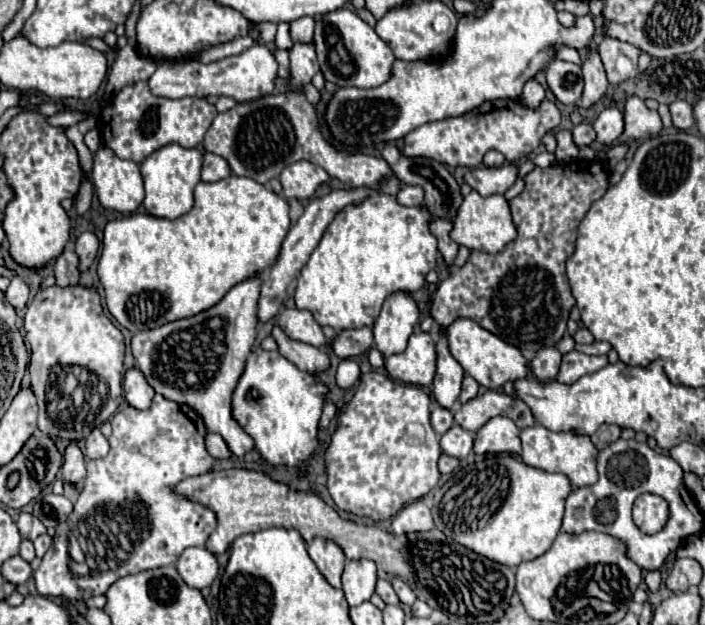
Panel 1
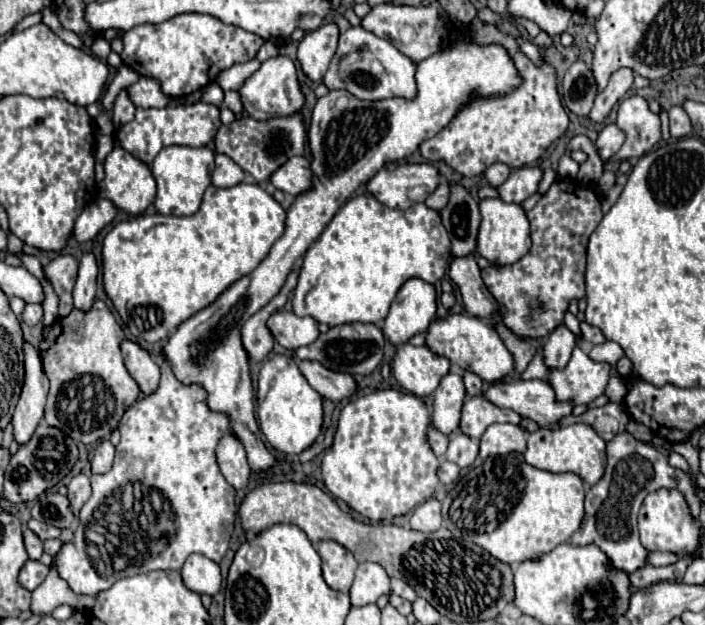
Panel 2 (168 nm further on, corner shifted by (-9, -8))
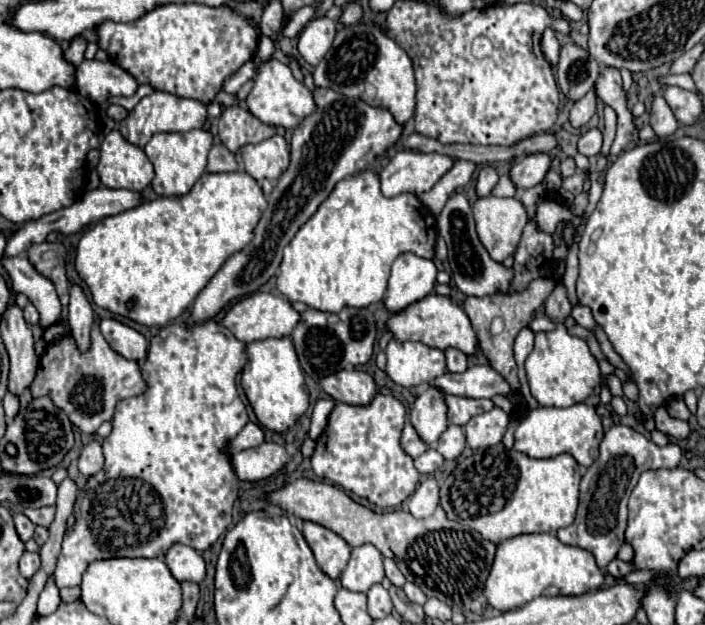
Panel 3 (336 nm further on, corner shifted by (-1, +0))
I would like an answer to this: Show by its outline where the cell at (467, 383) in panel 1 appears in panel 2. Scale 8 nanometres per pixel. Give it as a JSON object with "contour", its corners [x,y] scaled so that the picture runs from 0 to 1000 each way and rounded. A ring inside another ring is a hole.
{"contour":[[[657,594],[657,613],[662,622],[662,632],[682,632],[685,626],[685,610],[679,600],[674,600],[671,594]]]}

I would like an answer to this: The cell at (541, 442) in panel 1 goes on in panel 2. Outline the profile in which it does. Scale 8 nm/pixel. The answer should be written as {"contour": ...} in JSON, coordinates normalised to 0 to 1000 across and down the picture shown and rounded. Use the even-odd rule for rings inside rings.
{"contour":[[[813,677],[796,686],[765,686],[750,693],[748,722],[742,725],[745,738],[762,750],[782,757],[818,757],[833,776],[844,776],[858,754],[858,706],[844,693],[833,677]]]}

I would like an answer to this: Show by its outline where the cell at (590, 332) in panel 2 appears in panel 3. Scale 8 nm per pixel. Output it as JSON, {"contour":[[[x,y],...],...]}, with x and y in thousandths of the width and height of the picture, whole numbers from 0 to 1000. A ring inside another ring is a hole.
{"contour":[[[824,488],[813,491],[810,507],[813,507],[821,520],[827,520],[830,526],[835,526],[835,530],[844,530],[844,523],[847,523],[847,517],[844,517],[844,510],[841,510],[841,504],[838,504],[838,494],[835,494],[835,491],[824,491]]]}

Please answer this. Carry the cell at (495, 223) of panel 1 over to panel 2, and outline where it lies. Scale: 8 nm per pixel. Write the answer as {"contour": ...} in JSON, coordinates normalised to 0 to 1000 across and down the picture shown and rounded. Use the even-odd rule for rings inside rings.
{"contour":[[[685,318],[679,325],[682,334],[682,363],[677,379],[677,405],[688,411],[691,418],[708,421],[708,424],[725,424],[733,421],[753,395],[750,382],[750,350],[739,328],[733,325],[716,325],[713,318]]]}

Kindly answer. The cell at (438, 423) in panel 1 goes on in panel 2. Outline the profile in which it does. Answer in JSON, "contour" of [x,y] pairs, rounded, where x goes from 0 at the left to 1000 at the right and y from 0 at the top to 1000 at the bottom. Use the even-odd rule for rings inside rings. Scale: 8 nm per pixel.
{"contour":[[[609,683],[609,686],[606,686],[606,709],[609,709],[609,715],[614,718],[614,725],[617,725],[623,734],[628,734],[631,722],[634,722],[637,699],[628,696],[628,693],[623,693],[623,690],[617,690],[614,683]]]}

